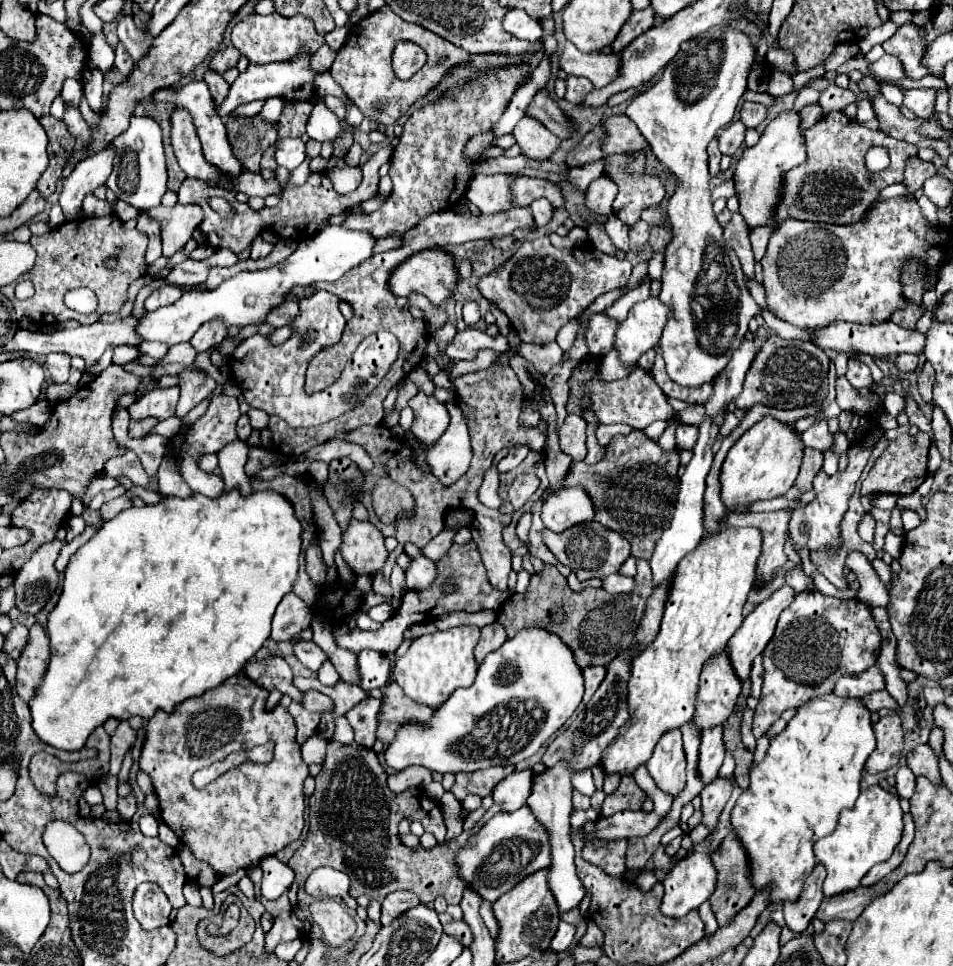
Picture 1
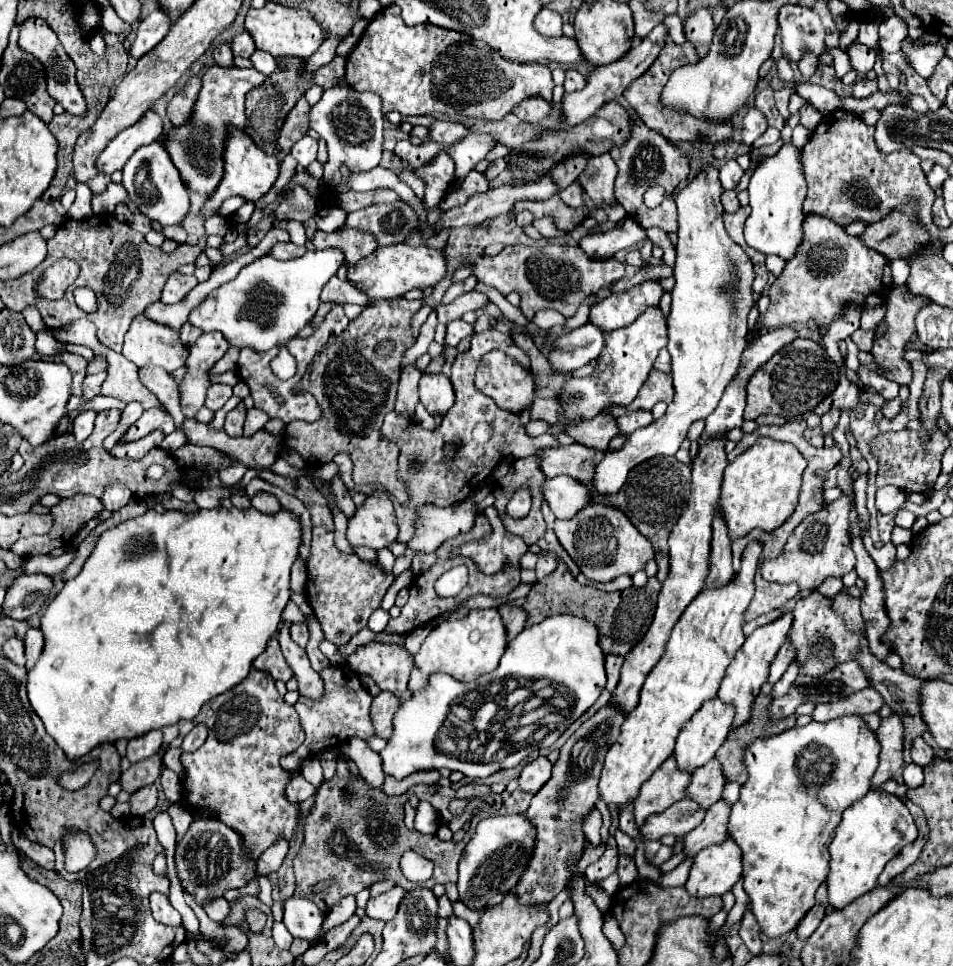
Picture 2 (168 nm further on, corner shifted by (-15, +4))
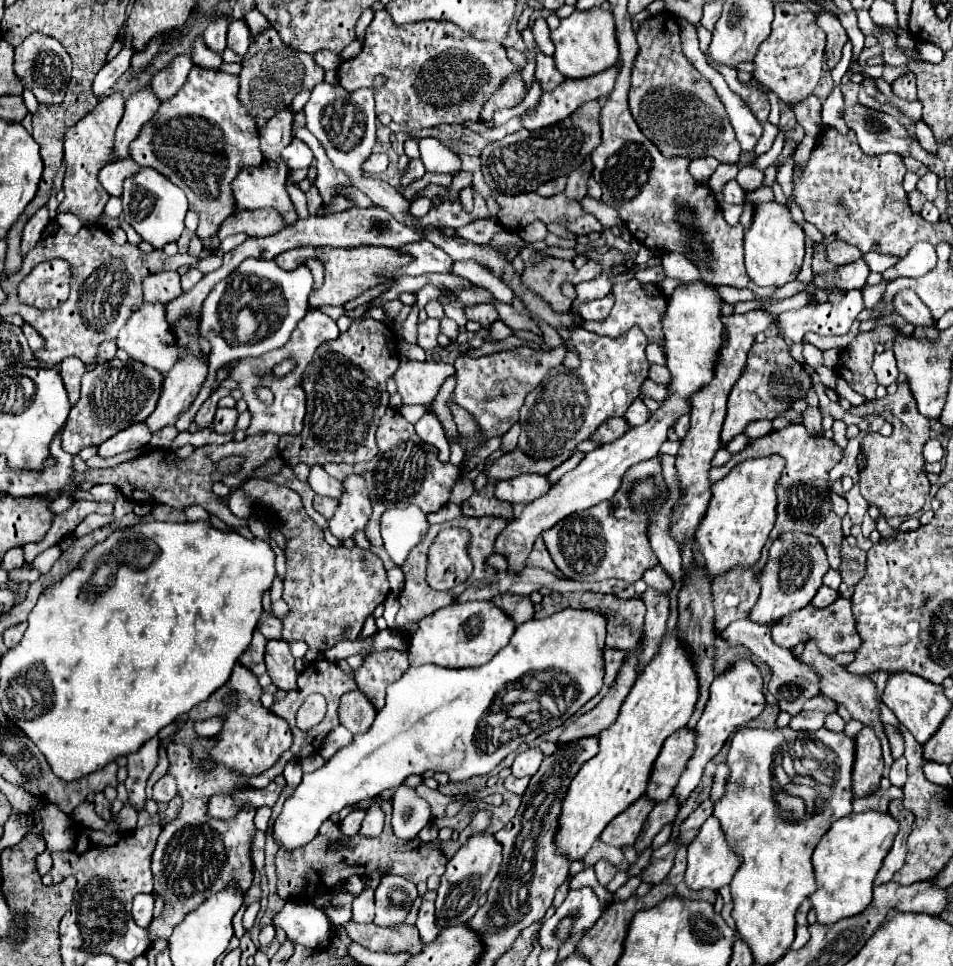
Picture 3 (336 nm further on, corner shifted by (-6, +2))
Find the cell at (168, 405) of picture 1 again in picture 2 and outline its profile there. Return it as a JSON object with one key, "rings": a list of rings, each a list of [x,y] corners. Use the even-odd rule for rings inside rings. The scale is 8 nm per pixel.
{"rings":[[[151,407],[151,409],[143,411],[143,415],[129,427],[127,437],[123,439],[123,443],[137,441],[137,439],[145,437],[147,433],[151,433],[155,429],[161,429],[165,435],[171,433],[171,431],[175,431],[173,417],[167,413],[165,407]]]}

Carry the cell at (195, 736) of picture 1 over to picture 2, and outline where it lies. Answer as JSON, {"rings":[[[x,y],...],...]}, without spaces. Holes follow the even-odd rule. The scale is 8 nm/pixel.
{"rings":[[[253,667],[241,685],[213,697],[193,721],[179,721],[179,735],[169,747],[181,747],[183,737],[197,723],[205,725],[209,735],[195,753],[181,753],[185,807],[193,815],[203,809],[213,811],[219,821],[241,835],[247,851],[245,857],[253,861],[279,839],[291,841],[299,825],[301,809],[299,803],[287,801],[285,787],[299,771],[281,769],[279,759],[303,743],[303,727],[295,707],[287,705],[275,689],[275,679]]]}

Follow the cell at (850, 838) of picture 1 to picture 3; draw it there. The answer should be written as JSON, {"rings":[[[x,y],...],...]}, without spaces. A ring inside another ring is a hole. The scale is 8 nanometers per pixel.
{"rings":[[[864,811],[850,813],[832,823],[830,831],[820,839],[812,853],[816,891],[810,895],[818,923],[832,925],[850,915],[862,913],[872,899],[872,883],[888,855],[894,835],[898,833],[898,821],[890,813]]]}

